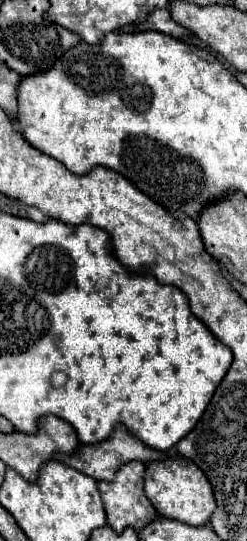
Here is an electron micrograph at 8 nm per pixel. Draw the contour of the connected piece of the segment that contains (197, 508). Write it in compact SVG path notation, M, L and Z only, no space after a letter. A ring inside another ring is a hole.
M168 455L164 459L148 463L144 475L144 491L162 517L176 519L186 525L206 525L216 509L212 487L206 475L182 455Z

